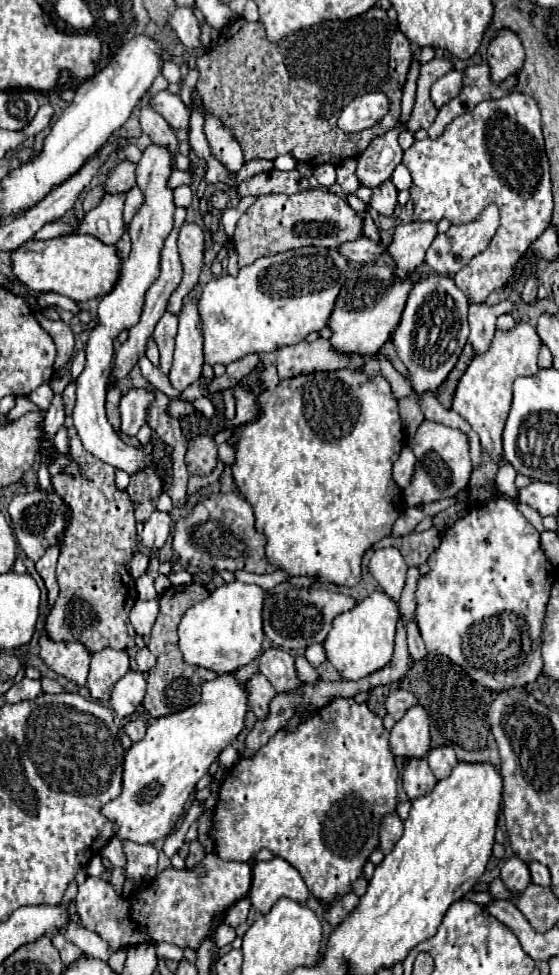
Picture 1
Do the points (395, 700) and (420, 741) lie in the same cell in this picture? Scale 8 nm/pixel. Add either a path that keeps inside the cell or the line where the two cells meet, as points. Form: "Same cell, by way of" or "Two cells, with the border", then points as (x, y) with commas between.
Two cells, with the border (397, 722), (400, 721), (402, 717), (404, 717), (404, 715), (408, 712), (408, 709), (418, 706), (419, 704)

